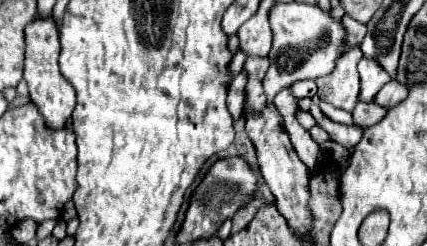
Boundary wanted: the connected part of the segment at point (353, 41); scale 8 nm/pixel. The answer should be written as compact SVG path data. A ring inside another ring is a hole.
M343 16L343 24L347 24L347 48L359 46L365 36L365 24L351 20L349 16Z

